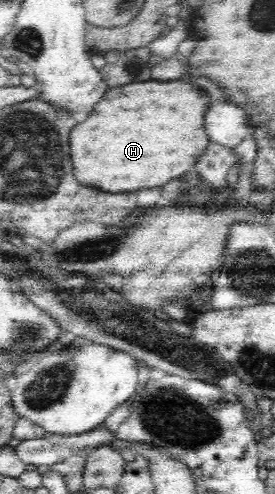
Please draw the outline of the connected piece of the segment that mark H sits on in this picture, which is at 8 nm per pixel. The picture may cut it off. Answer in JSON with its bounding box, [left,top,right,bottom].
[69,78,212,193]

